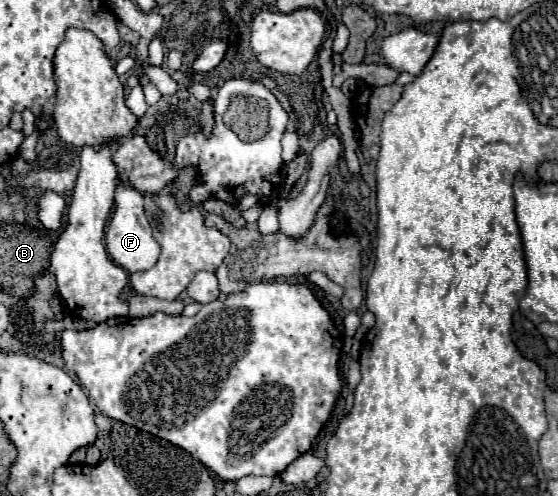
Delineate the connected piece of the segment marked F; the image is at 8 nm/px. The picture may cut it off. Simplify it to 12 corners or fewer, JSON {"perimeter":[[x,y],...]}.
{"perimeter":[[116,187],[106,249],[128,273],[154,267],[160,245],[142,193]]}

